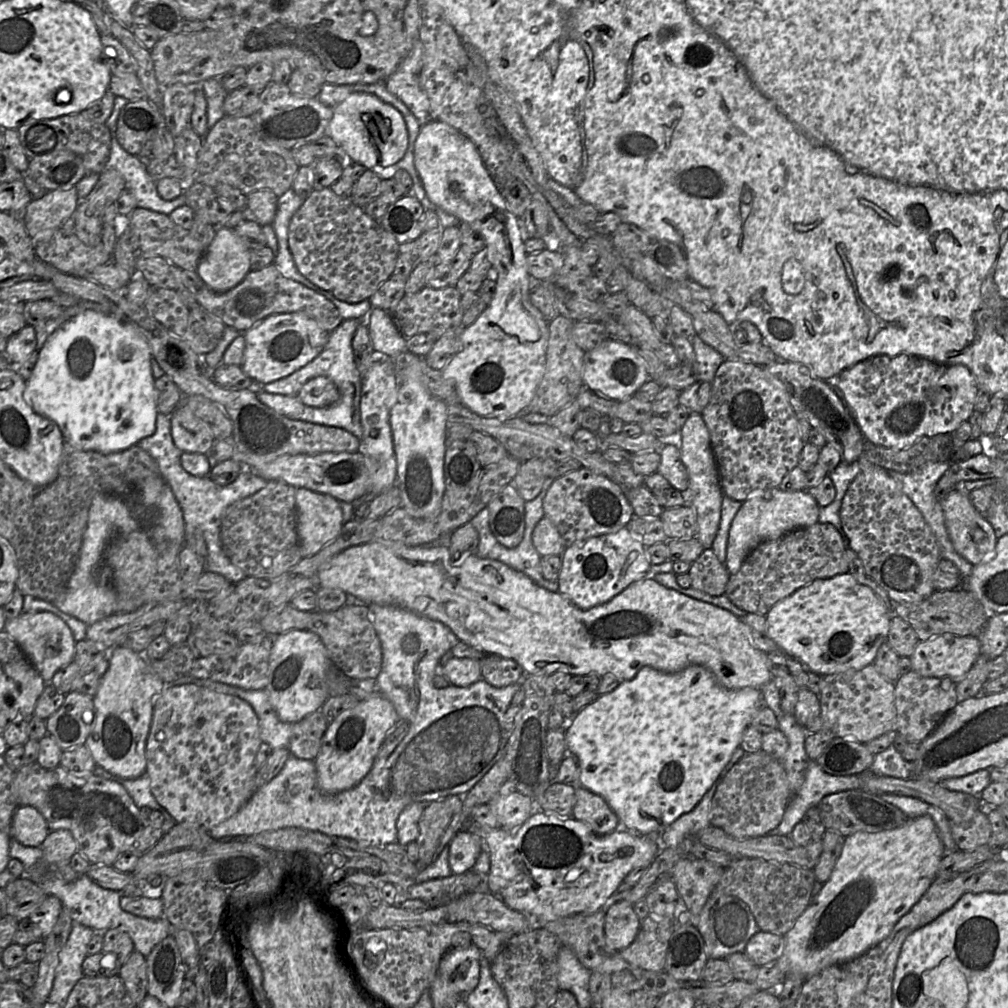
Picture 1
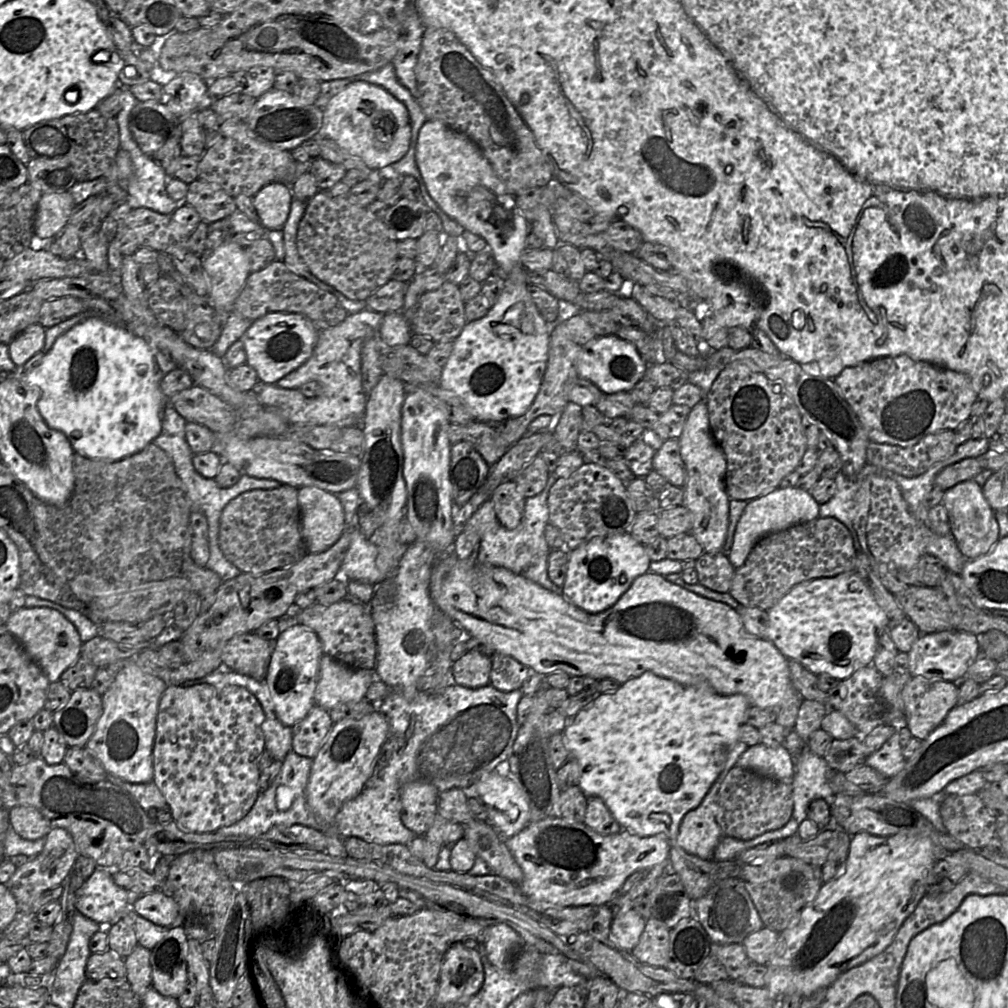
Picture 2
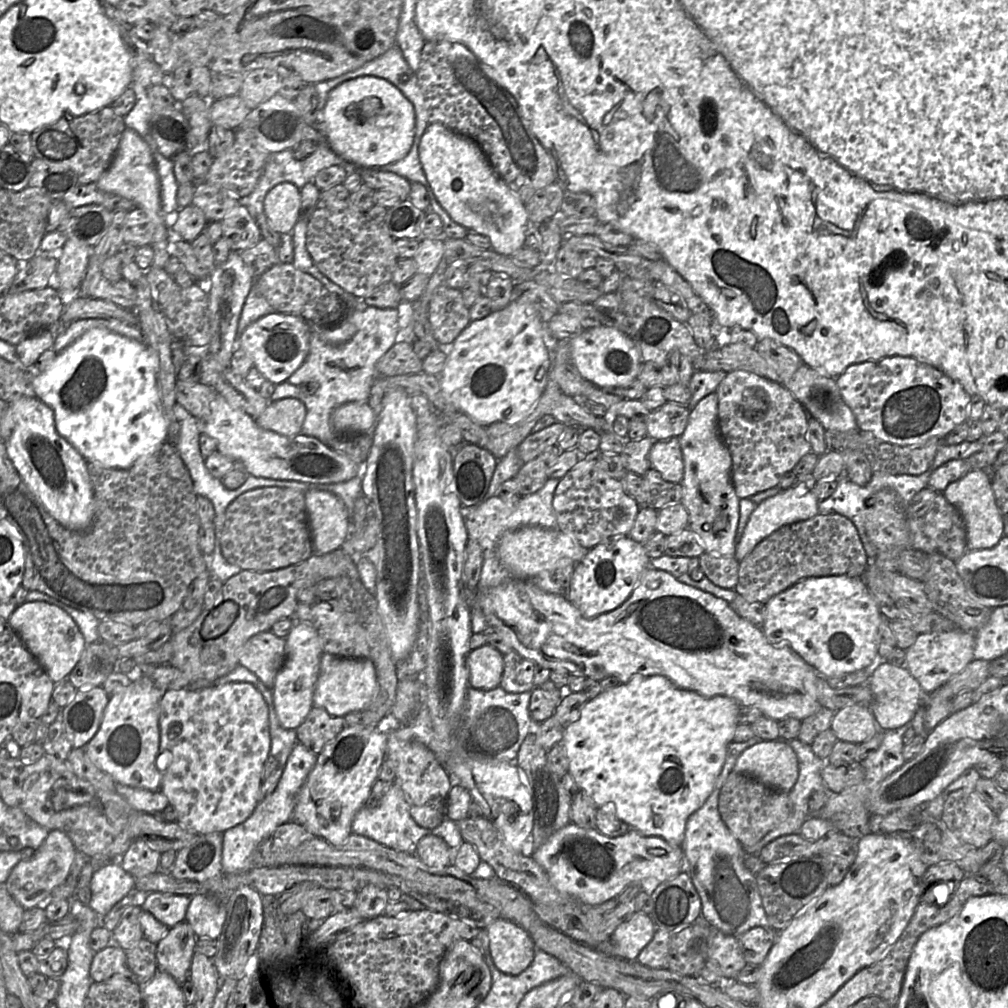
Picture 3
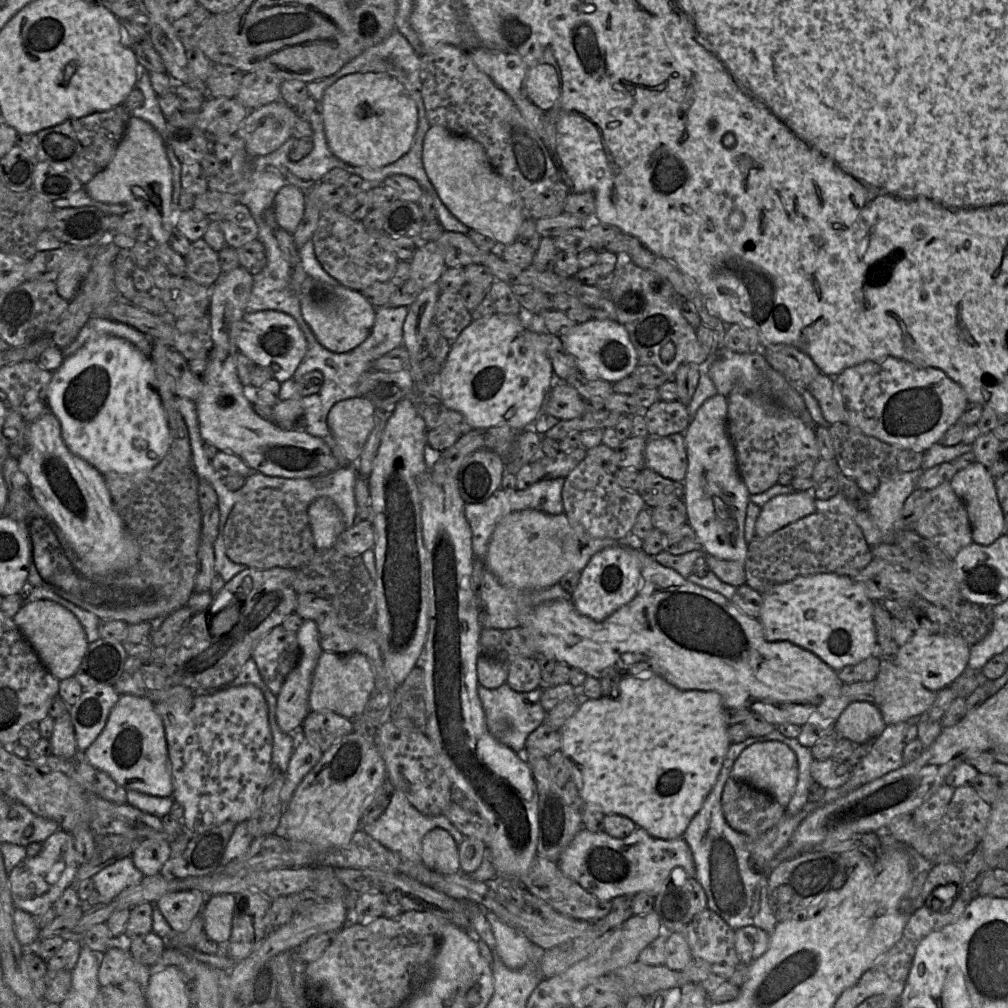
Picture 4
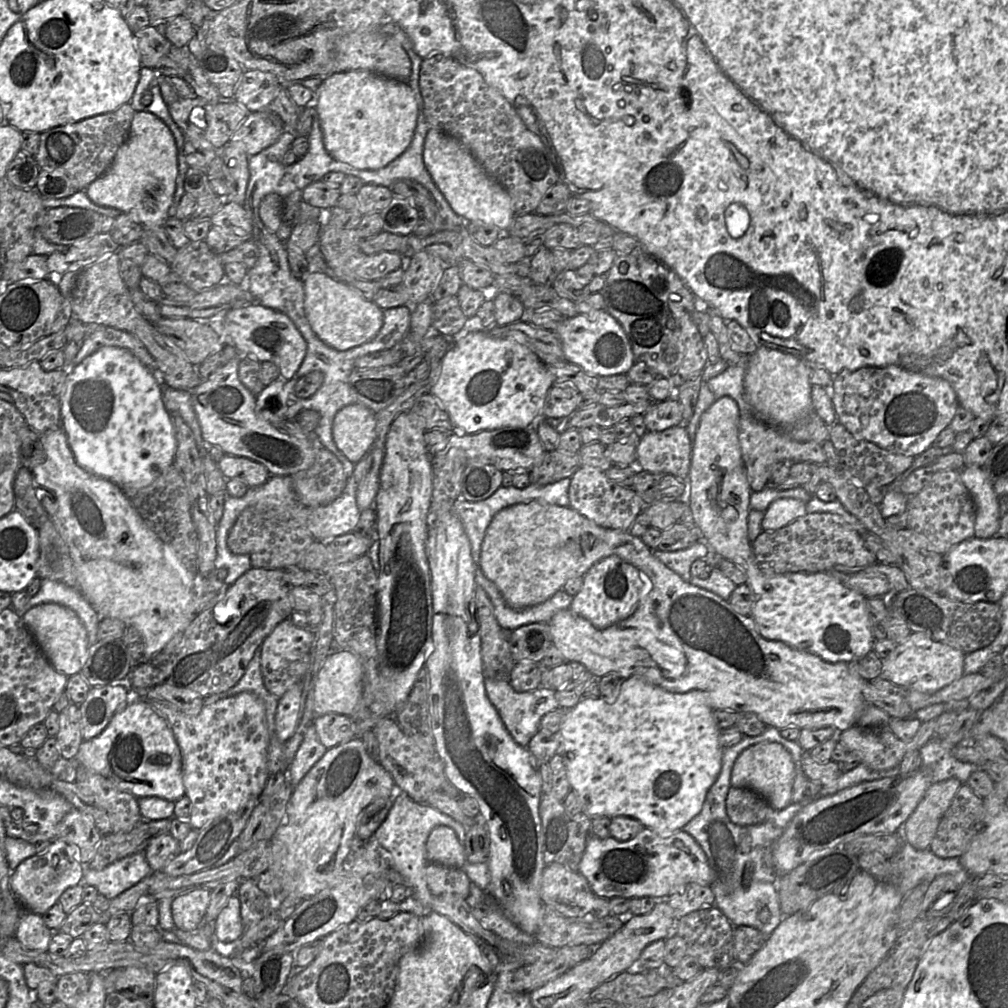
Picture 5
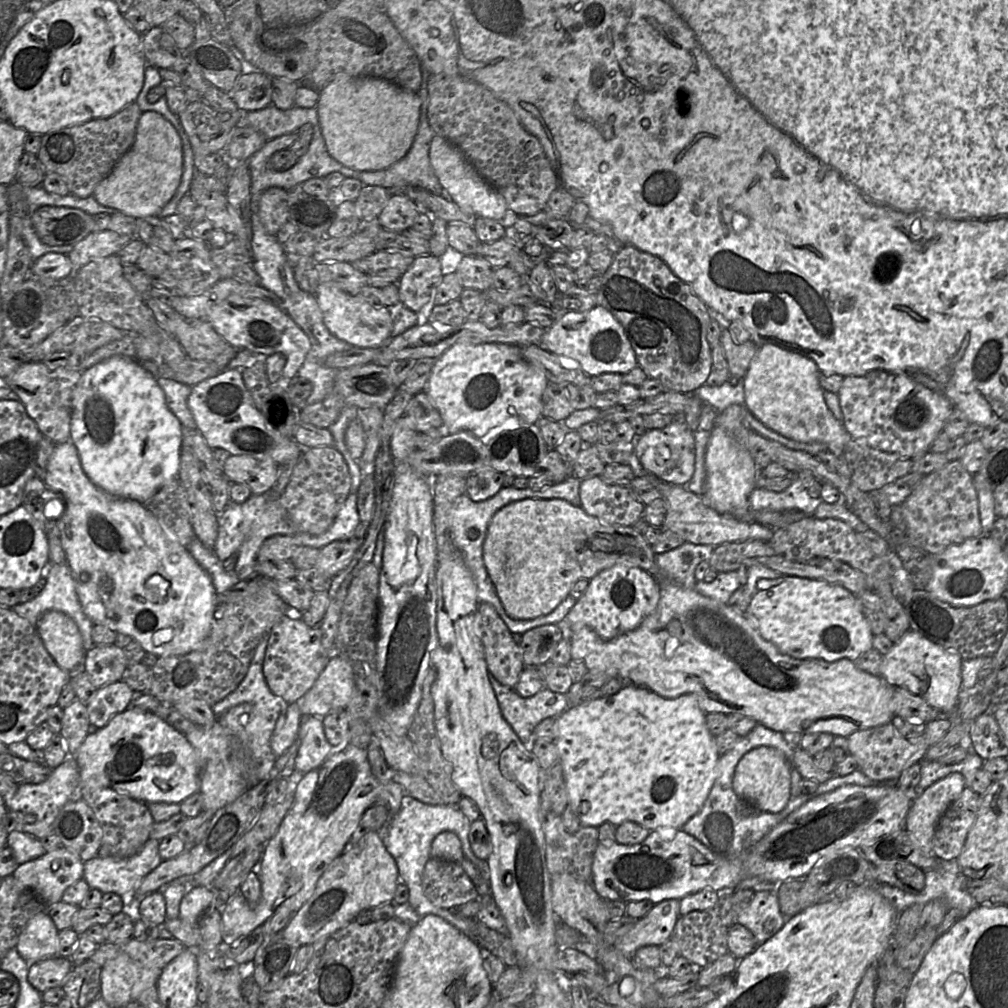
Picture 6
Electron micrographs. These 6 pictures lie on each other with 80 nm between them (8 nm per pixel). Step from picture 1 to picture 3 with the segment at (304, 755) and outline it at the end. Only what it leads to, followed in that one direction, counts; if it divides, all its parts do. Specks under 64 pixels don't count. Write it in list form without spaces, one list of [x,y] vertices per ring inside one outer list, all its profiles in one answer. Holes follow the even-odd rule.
[[[313,706],[304,722],[295,730],[297,742],[318,755],[324,746],[333,740],[346,726],[344,717],[332,716],[324,709]]]

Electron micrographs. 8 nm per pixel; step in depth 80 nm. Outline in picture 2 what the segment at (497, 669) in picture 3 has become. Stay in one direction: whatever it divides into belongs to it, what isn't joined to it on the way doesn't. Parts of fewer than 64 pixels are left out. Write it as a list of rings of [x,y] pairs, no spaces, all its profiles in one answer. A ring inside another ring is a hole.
[[[469,651],[452,665],[452,682],[467,688],[481,688],[490,684],[491,657]]]

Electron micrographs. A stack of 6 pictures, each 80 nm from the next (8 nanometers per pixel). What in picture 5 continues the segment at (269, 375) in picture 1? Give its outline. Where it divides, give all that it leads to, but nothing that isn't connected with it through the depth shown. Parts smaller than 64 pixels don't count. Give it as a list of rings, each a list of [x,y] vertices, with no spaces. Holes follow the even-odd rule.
[[[261,304],[228,310],[224,314],[224,327],[226,343],[232,343],[239,353],[259,362],[273,362],[279,369],[279,378],[284,380],[296,375],[306,355],[306,341],[293,321],[284,313]]]

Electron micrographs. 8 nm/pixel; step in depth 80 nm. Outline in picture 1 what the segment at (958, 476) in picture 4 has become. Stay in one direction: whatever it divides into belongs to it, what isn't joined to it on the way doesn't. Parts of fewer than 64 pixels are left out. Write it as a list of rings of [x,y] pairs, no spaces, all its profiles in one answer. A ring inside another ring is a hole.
[[[953,490],[942,500],[941,508],[954,549],[975,566],[993,554],[997,538],[992,525],[978,512],[968,495],[965,490]]]

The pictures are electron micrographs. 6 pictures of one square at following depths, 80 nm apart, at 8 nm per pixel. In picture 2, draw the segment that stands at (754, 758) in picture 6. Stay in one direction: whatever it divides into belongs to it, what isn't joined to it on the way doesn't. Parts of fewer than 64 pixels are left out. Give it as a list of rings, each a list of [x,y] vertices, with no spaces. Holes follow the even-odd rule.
[[[759,743],[749,747],[738,759],[737,766],[762,776],[792,783],[795,763],[786,747],[769,747]]]

